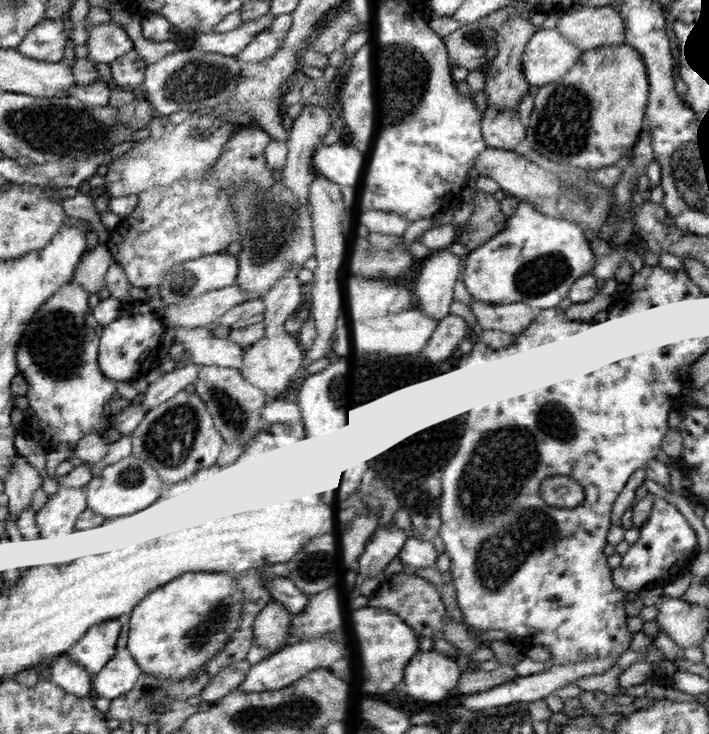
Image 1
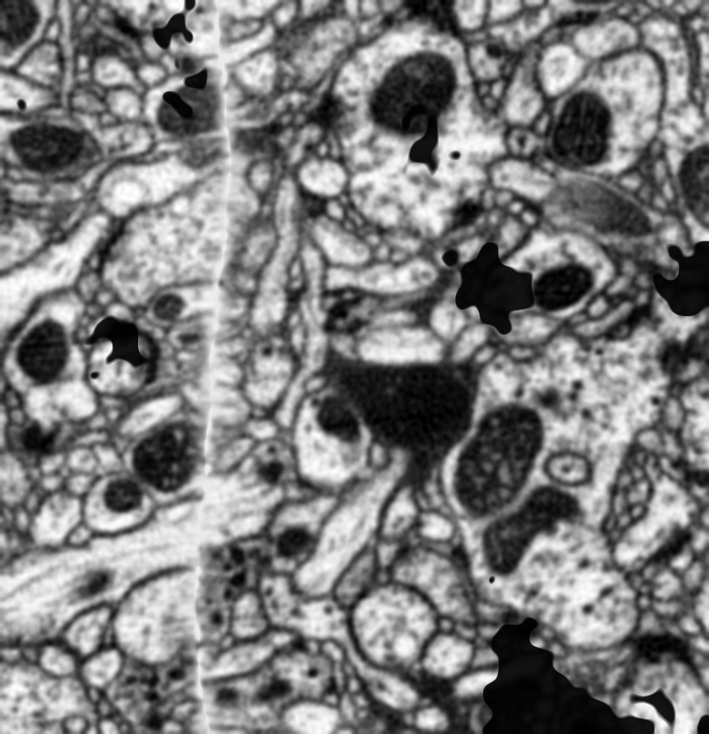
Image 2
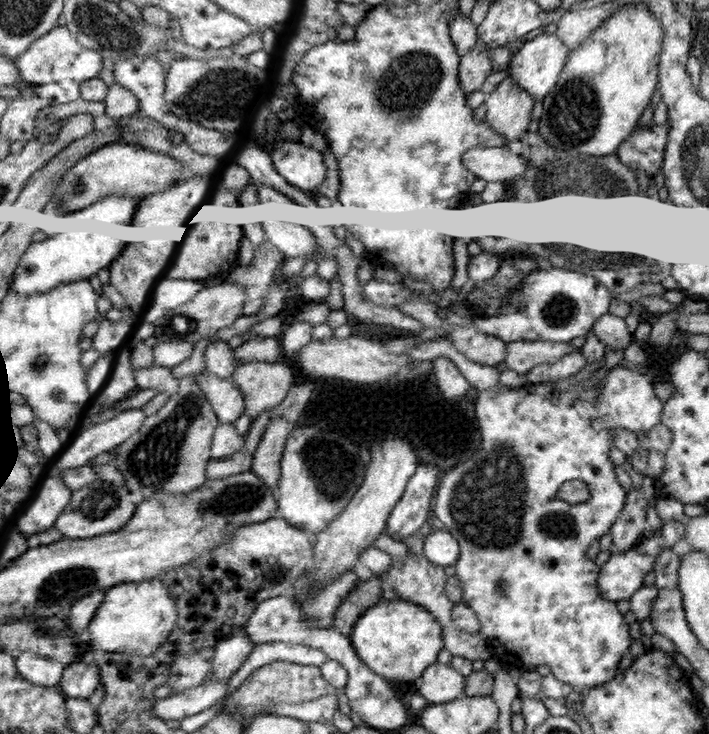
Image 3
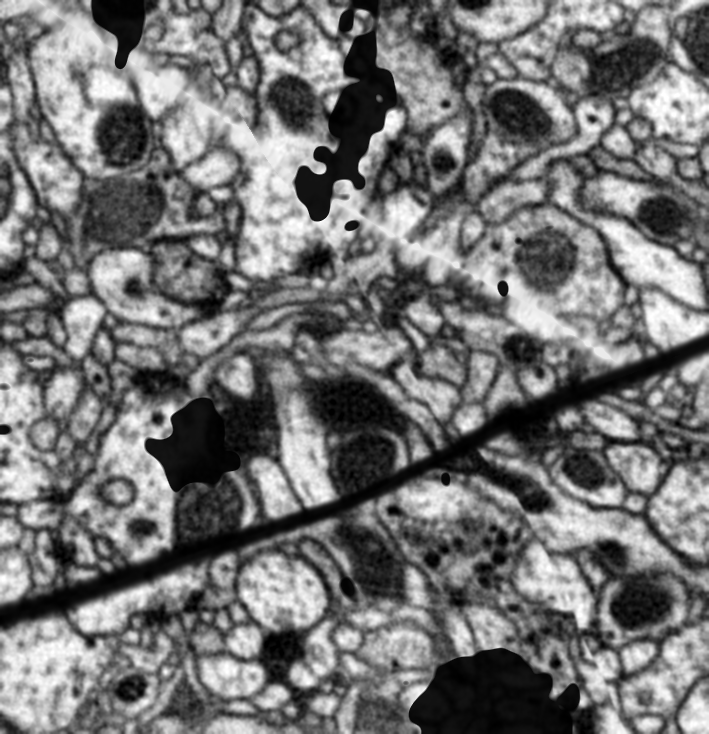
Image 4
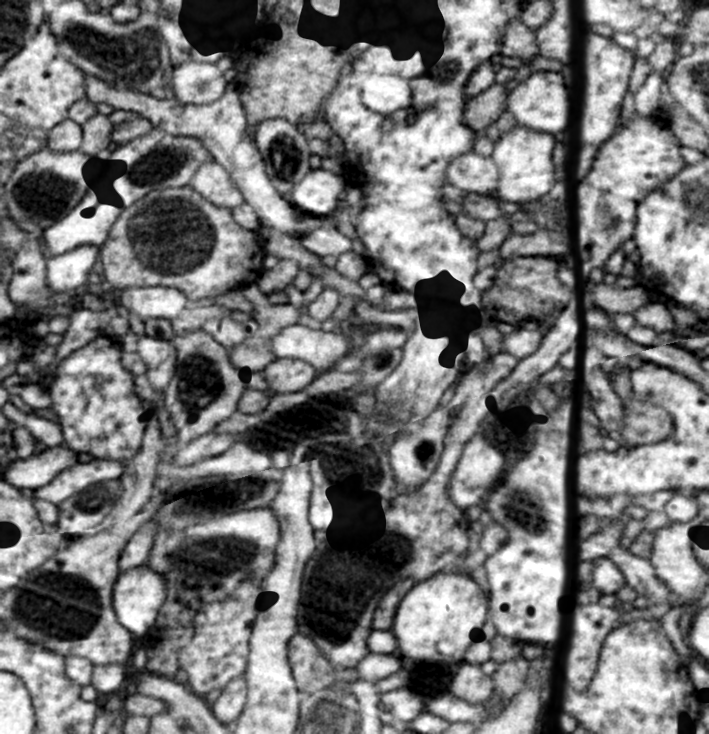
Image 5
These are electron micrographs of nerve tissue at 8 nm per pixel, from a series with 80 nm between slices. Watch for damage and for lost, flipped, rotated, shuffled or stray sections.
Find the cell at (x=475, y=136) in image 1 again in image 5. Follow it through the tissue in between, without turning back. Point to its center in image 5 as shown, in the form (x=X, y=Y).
(x=411, y=241)

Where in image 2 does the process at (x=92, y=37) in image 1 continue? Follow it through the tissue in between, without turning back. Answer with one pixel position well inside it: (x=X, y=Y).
(x=108, y=69)

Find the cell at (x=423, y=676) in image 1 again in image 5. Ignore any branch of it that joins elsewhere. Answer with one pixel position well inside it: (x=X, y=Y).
(x=472, y=686)

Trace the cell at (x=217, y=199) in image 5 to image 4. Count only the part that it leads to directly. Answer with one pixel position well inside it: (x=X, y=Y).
(x=500, y=200)

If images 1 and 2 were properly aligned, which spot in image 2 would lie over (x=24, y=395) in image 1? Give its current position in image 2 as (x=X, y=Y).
(x=19, y=406)

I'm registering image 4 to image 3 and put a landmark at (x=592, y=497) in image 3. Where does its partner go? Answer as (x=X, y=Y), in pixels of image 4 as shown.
(x=108, y=498)

